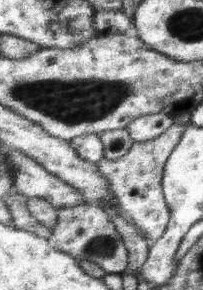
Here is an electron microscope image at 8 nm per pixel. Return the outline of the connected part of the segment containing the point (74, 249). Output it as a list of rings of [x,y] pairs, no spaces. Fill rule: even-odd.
[[[86,203],[58,209],[57,212],[60,214],[58,223],[51,230],[51,243],[56,249],[61,249],[78,260],[90,260],[98,264],[106,274],[122,274],[122,270],[128,268],[128,264],[132,262],[132,254],[104,209]]]

